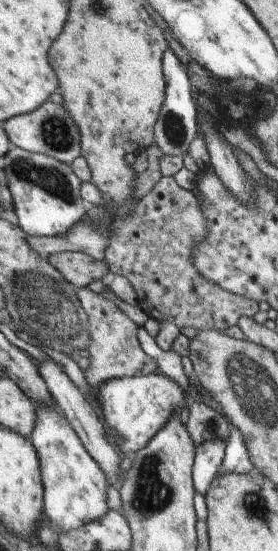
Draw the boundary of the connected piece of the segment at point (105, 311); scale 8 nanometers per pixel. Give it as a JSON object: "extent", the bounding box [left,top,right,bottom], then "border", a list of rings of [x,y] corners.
{"extent":[77,287,148,389],"border":[[[88,287],[77,289],[77,298],[81,308],[88,317],[89,345],[88,354],[90,367],[84,376],[90,389],[97,389],[105,380],[127,377],[139,374],[142,364],[147,362],[148,356],[140,349],[136,339],[137,325],[126,314],[122,313],[110,299],[100,293],[92,292]]]}

